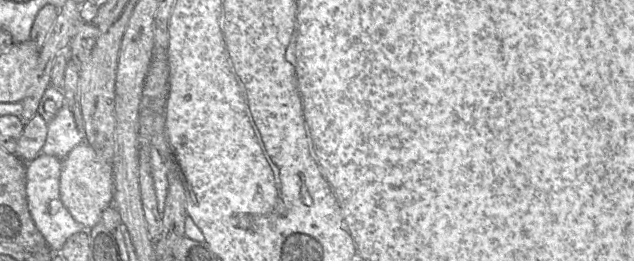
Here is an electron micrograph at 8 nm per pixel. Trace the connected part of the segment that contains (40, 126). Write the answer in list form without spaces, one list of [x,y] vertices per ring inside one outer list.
[[[37,113],[25,126],[20,136],[16,155],[24,163],[34,160],[39,154],[45,144],[48,132],[48,124],[43,117]]]

